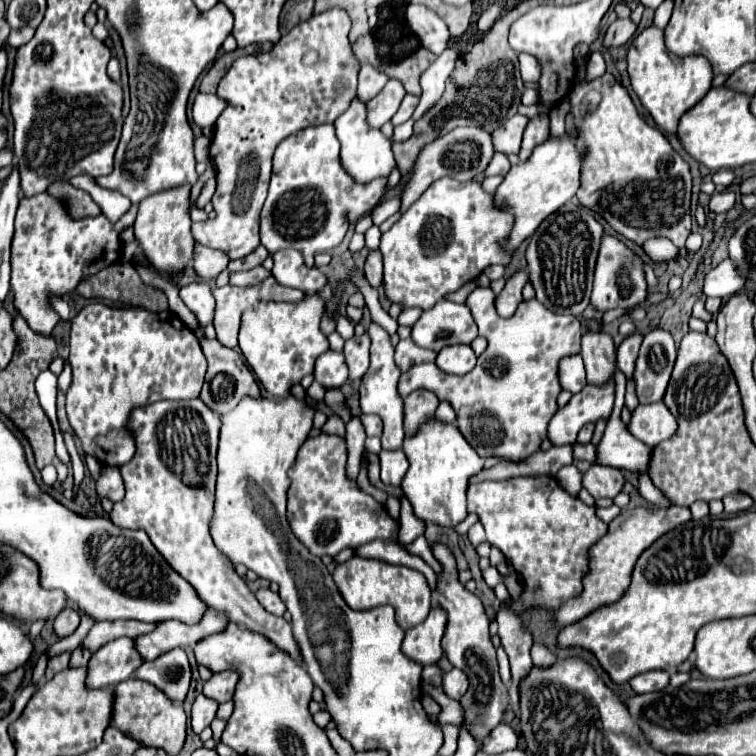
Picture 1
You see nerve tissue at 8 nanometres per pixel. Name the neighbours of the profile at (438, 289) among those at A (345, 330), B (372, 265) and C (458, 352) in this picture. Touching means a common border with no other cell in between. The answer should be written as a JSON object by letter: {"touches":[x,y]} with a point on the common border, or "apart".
{"A":"apart","B":{"touches":[382,265]},"C":"apart"}

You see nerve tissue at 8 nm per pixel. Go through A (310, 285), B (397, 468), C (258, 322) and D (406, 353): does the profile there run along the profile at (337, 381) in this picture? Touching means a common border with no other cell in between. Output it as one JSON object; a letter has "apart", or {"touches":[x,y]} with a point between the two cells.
{"A":"apart","B":"apart","C":{"touches":[316,359]},"D":"apart"}

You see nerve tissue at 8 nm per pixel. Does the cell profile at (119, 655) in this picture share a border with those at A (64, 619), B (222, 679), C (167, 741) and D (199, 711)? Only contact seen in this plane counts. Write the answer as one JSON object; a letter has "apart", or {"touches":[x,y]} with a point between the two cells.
{"A":"apart","B":"apart","C":{"touches":[122,680]},"D":"apart"}

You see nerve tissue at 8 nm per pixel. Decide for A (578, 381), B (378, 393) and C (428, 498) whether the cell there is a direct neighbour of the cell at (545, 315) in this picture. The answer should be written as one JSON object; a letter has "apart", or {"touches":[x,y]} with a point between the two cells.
{"A":{"touches":[558,368]},"B":{"touches":[397,386]},"C":{"touches":[467,441]}}

